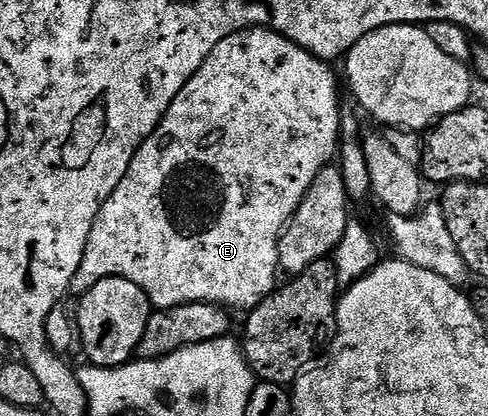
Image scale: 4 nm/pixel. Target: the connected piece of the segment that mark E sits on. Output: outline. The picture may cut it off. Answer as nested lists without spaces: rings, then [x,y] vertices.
[[[246,28],[244,32],[235,32],[229,38],[217,42],[217,46],[213,46],[213,54],[205,58],[201,70],[197,70],[197,74],[189,78],[181,94],[177,94],[157,130],[153,130],[153,134],[137,150],[117,190],[113,190],[113,194],[109,194],[109,198],[101,206],[93,222],[93,230],[89,230],[89,242],[85,246],[81,266],[73,278],[70,291],[82,294],[105,278],[125,278],[145,290],[151,307],[155,310],[197,303],[222,304],[228,310],[250,310],[266,300],[276,291],[275,279],[281,276],[279,239],[283,236],[283,230],[301,206],[309,186],[313,186],[313,178],[317,178],[317,174],[321,174],[321,170],[336,159],[340,146],[340,97],[337,89],[335,90],[335,76],[331,73],[331,68],[330,63],[318,60],[273,28]]]

